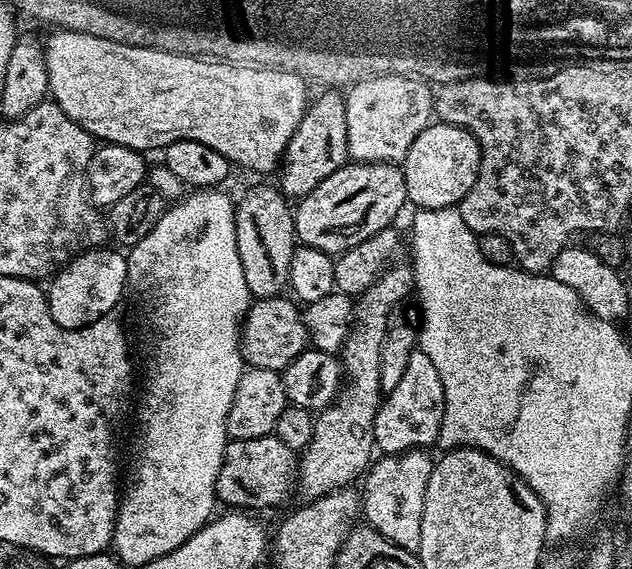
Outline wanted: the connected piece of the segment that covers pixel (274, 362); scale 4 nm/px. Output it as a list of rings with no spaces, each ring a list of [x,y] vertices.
[[[281,294],[266,300],[256,300],[244,316],[240,351],[244,353],[244,363],[247,367],[283,373],[284,368],[290,366],[290,362],[294,362],[298,354],[305,352],[309,344],[301,309],[297,301],[287,295]]]

